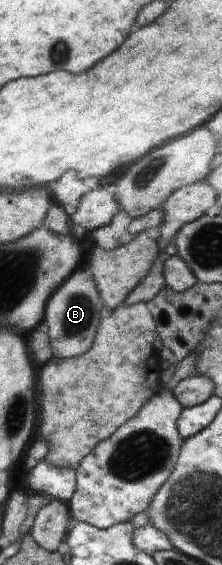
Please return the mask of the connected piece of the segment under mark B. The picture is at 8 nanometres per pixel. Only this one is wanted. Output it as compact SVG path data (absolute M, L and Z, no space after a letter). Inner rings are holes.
M84 265L66 279L61 290L50 299L46 310L47 335L53 347L53 359L77 358L90 351L96 341L98 325L102 321L100 313L103 308L104 303L100 299L96 281L90 275L89 267Z

